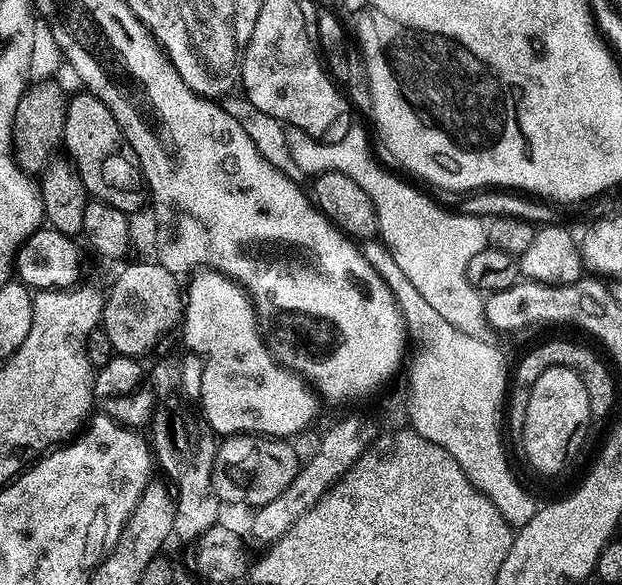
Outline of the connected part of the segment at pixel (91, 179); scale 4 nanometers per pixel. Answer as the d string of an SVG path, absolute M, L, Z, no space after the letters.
M79 91L67 100L62 139L65 152L70 152L74 160L72 165L78 178L93 200L108 203L127 215L134 215L142 204L147 204L148 186L136 151L132 151L128 139L124 139L112 111L108 111L96 95Z

